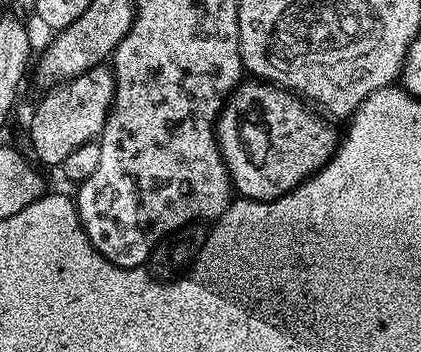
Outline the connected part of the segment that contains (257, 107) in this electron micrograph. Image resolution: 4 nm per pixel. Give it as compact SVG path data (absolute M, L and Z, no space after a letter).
M242 81L225 99L215 127L217 143L229 169L234 191L243 198L269 202L295 189L315 171L322 170L337 151L339 130L332 125L336 126L324 113L318 112L304 97L294 94L292 90L285 90L272 82Z

